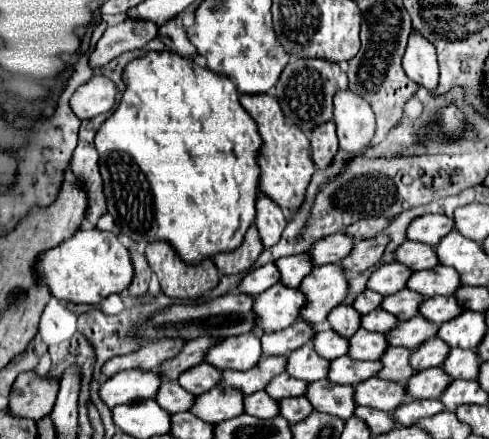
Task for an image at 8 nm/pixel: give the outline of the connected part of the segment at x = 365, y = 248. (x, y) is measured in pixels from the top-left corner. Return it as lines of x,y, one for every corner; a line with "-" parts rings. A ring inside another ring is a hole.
385,233
371,237
371,239
357,241
351,255
347,255
347,259
343,259
345,271
349,275
355,275
355,273
361,273
373,265
379,265
387,245
389,245
389,235
385,235

